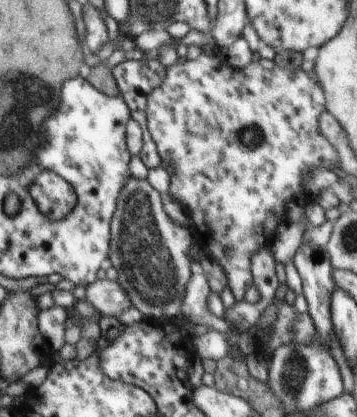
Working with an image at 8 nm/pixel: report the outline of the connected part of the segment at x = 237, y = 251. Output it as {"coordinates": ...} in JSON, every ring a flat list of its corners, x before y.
{"coordinates":[[202,53,196,60,182,60,172,67,166,67,166,77,154,88,147,97,146,121,147,128,155,141,162,162,168,162,175,167,175,174,170,176,169,192,174,201,179,202,186,210,187,220,190,221,189,231,193,244,198,245,201,256,214,260,225,271,227,286,236,301,244,301,245,292,254,285,252,277,251,257,261,248,265,248,273,239,279,223,287,219,287,203,290,200,301,201,304,196,304,178,317,169,334,171,340,168,340,154,320,131,319,117,326,110,326,96,319,79,309,74,301,67,297,70,285,70,278,65,265,69,258,62,251,61,245,68,234,69,222,53]]}

